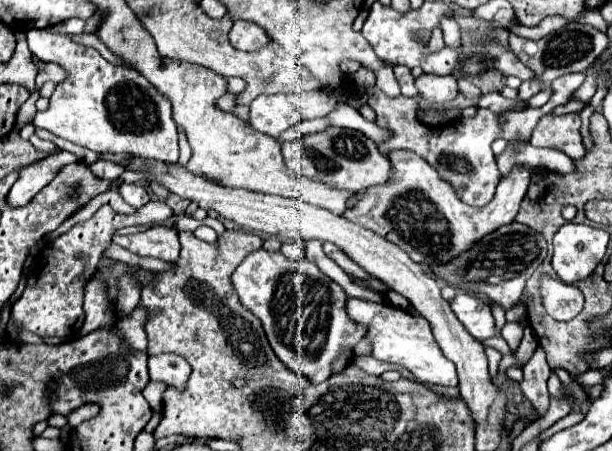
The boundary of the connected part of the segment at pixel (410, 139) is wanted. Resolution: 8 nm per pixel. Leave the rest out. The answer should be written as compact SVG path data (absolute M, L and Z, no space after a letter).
M566 74L560 76L552 82L554 94L552 98L540 106L540 108L526 108L520 112L508 112L504 114L504 124L500 124L500 116L490 112L490 110L478 110L474 118L460 118L456 122L448 122L444 126L426 126L416 120L416 110L418 110L418 100L416 98L406 98L406 96L396 96L388 98L380 88L370 88L368 90L368 104L376 112L376 124L384 128L392 128L394 136L392 140L386 140L384 144L378 144L380 152L388 154L390 150L412 150L418 156L422 156L428 164L432 164L440 176L444 176L452 186L456 188L456 194L462 202L470 206L486 206L494 198L494 190L498 186L498 166L492 154L492 142L498 138L514 138L514 136L524 136L530 138L534 126L538 120L552 112L556 106L564 104L572 92L580 88L584 82L586 74Z

